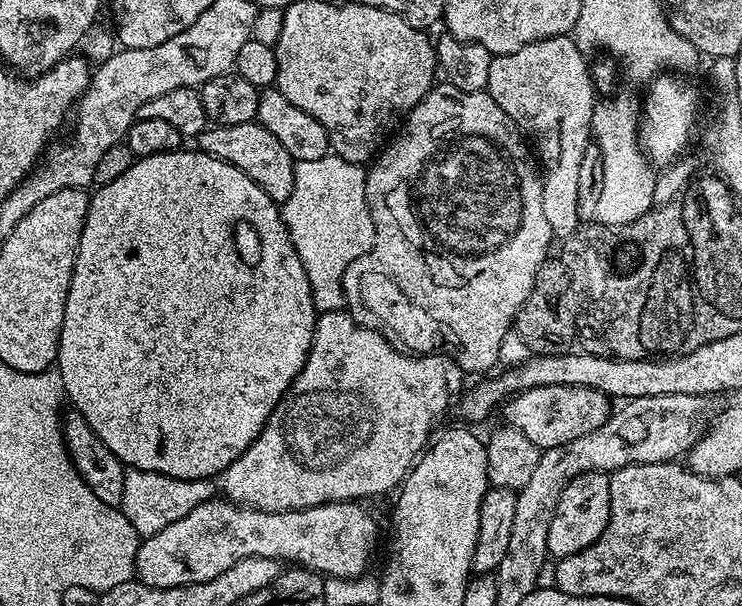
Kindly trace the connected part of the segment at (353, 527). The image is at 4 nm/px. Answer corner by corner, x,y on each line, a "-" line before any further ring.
213,498
208,501
202,501
200,505
194,507
190,514
184,518
179,518
178,522
171,522
164,529
159,530
153,536
146,536
141,539
140,549
136,555
136,574
135,579
139,583
150,586
151,588
181,588
187,584
197,584
198,582
210,582
218,578
218,574
223,574
225,570
230,570
234,562
242,562
242,558
274,558
281,562
295,562
301,568
311,568
313,572
323,574
325,577
336,577
338,579
352,580
363,576
369,571
368,563
372,560
372,551
376,548
376,520
370,513
364,509
365,505
360,502
350,500
340,500
337,504
323,504
313,508
303,508
293,512
263,512
257,508
243,508
240,504
233,504
227,498

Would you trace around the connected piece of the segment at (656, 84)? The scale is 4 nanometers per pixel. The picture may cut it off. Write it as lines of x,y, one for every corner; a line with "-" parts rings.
661,74
647,85
648,96
642,100
642,144
653,165
667,166
679,161
696,124
700,96
692,84
676,74

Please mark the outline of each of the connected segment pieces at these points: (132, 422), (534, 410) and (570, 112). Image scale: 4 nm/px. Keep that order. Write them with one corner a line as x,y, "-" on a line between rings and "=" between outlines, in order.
199,150
150,154
149,156
133,159
130,170
126,170
126,174
121,174
119,178
114,178
114,182
99,185
91,193
88,201
86,222
84,223
78,254
74,262
74,274
70,278
70,290
66,294
66,310
64,311
64,321
60,331
60,345
58,346
54,367
57,372
62,374
64,395
70,401
70,404
72,400
71,407
80,412
82,418
86,418
90,430
94,430
94,434
98,434
98,438
102,438
102,442
106,442
106,446
110,446
110,450
114,450
114,454
129,469
137,468
144,471
156,471
158,474
168,475
170,478
184,480
216,478
223,474
254,443
260,431
266,426
270,414
278,406
280,399
288,393
288,388
294,382
294,378
298,378
306,358
310,354
317,315
318,313
314,306
314,294
310,290
310,278
306,278
306,266
302,266
302,258
298,258
298,250
294,250
294,242
290,238
288,227
284,225
281,209
250,177
242,174
242,170
238,170
238,166
234,166
225,160
214,158
210,154
=
538,386
519,392
503,405
503,423
522,430
534,446
543,450
574,442
574,438
582,438
582,434
598,430
598,426
602,426
602,422
606,422
614,411
613,405
608,404
611,404
609,397
586,386
=
567,35
530,42
514,54
493,56
490,62
486,90
519,126
538,157
544,177
542,211
556,238
574,234
582,224
578,214
578,170
590,143
592,111
598,103
590,60
584,56
575,39

